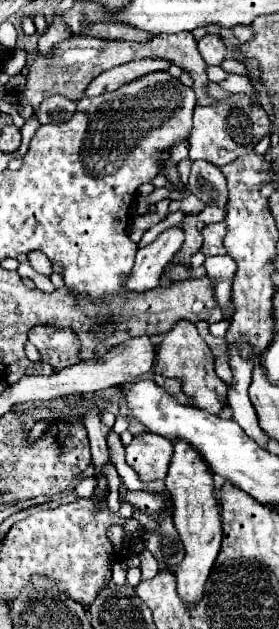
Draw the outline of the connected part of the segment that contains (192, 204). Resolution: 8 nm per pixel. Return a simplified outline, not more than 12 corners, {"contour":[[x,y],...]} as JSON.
{"contour":[[193,194],[180,201],[172,200],[169,212],[183,210],[195,215],[206,205]]}

